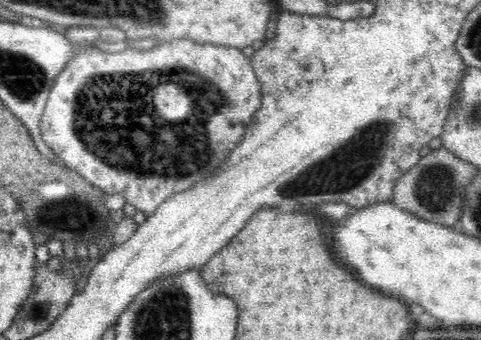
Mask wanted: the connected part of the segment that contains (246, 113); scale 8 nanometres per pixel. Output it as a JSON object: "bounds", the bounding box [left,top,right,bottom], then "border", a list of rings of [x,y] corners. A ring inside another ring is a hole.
{"bounds":[39,39,262,217],"border":[[[184,39],[156,45],[152,49],[126,49],[121,52],[104,52],[98,48],[84,48],[78,50],[73,60],[66,64],[62,73],[56,77],[56,81],[50,90],[45,108],[42,112],[39,128],[41,137],[50,149],[61,159],[62,165],[77,171],[88,183],[98,186],[104,193],[114,195],[120,193],[125,202],[134,205],[138,211],[150,217],[166,199],[174,197],[176,193],[192,189],[198,181],[214,177],[222,163],[228,159],[230,151],[238,147],[242,141],[248,125],[252,123],[254,113],[262,105],[262,86],[258,82],[255,70],[250,60],[244,56],[242,50],[235,47],[222,47],[214,43],[194,43]]]}

